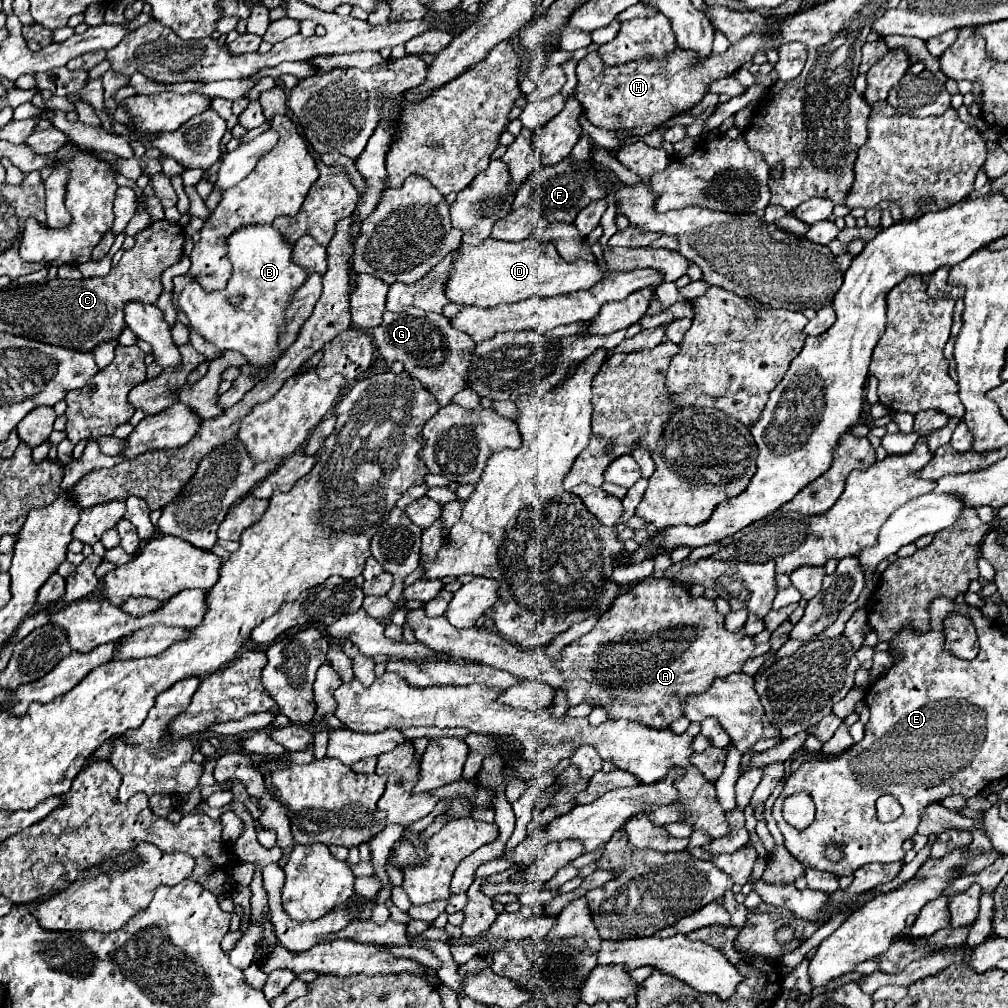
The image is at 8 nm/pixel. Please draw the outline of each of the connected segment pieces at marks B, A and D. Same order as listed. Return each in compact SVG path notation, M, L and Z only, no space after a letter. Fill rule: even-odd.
M246 226L234 232L228 238L228 258L234 266L228 286L220 292L206 294L200 288L200 284L190 282L180 294L180 306L186 312L192 328L196 328L208 342L212 342L220 350L236 350L244 354L250 364L256 364L256 366L272 364L278 356L278 328L284 324L284 310L288 308L292 294L306 282L308 272L292 262L292 246L284 242L284 238L278 234L274 226ZM234 294L244 296L240 306L232 306L226 300L228 296L234 296Z
M656 576L620 594L592 632L564 648L558 662L544 656L542 650L520 650L490 630L458 630L444 616L428 618L424 608L408 608L406 624L418 642L448 658L480 662L518 678L548 682L552 688L564 690L572 706L588 702L606 708L610 720L626 718L652 728L668 728L678 720L684 696L708 690L714 678L742 672L748 658L770 650L770 644L756 644L744 628L738 632L726 630L724 616L716 610L714 600L706 596L692 598L688 588Z
M488 238L480 246L460 244L458 252L454 252L452 270L444 284L444 294L448 302L460 306L476 306L476 308L494 308L498 304L510 304L516 300L528 300L532 296L560 296L578 290L588 290L592 284L602 280L602 272L598 264L576 260L566 262L560 258L552 242L528 238L522 242L502 242Z

